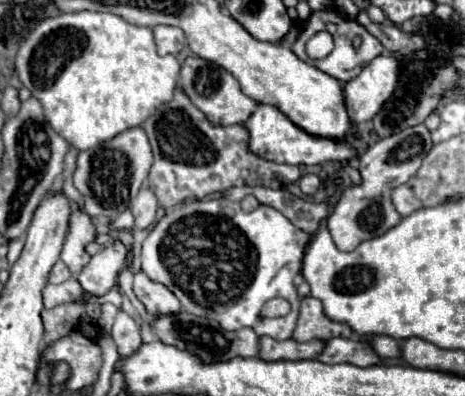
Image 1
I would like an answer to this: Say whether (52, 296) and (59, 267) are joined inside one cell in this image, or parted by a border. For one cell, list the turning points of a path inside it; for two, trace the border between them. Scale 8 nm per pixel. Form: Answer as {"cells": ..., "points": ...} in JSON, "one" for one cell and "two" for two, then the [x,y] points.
{"cells":"two","points":[[48,284],[64,283],[65,281],[68,281],[70,278],[73,277]]}

